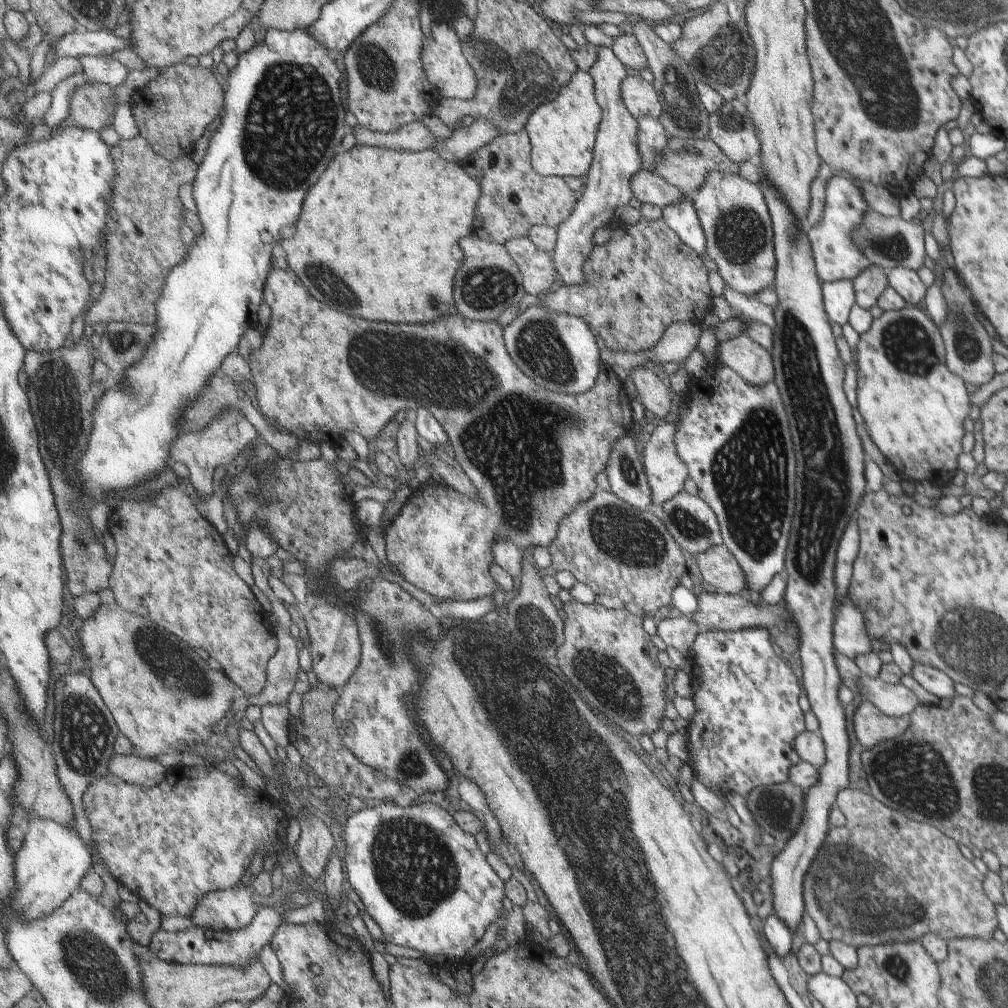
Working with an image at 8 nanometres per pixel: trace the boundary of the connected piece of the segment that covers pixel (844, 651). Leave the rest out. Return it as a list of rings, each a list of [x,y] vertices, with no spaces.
[[[843,596],[835,612],[833,622],[833,644],[835,651],[853,660],[859,653],[871,651],[870,636],[864,625],[864,616],[859,607],[849,598]]]

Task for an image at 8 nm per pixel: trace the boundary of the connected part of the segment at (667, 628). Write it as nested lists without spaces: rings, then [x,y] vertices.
[[[685,615],[656,622],[656,634],[661,642],[675,648],[684,657],[689,654],[691,643],[699,631],[696,624]]]

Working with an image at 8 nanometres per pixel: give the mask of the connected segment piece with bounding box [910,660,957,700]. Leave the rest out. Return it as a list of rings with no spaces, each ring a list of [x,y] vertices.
[[[913,660],[910,676],[927,692],[934,694],[937,698],[950,698],[957,695],[953,691],[952,680],[939,669],[931,665],[924,665],[917,660]]]

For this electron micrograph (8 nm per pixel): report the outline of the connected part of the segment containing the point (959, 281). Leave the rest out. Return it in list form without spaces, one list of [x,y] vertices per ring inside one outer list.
[[[946,267],[941,272],[940,293],[947,308],[946,320],[939,325],[945,344],[945,364],[952,373],[959,375],[969,385],[976,389],[981,384],[991,380],[993,362],[991,362],[991,342],[985,328],[979,322],[981,313],[972,292],[966,287],[964,280],[953,267]]]

